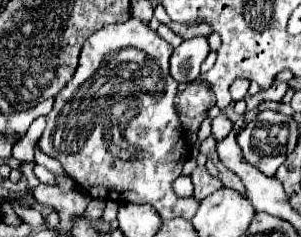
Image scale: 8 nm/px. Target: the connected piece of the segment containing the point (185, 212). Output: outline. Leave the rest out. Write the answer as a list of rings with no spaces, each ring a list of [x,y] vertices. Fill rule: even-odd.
[[[130,17],[126,23],[106,25],[96,31],[82,47],[74,77],[56,95],[38,147],[42,153],[60,161],[62,169],[94,199],[108,199],[116,203],[150,203],[162,219],[192,219],[200,203],[194,197],[178,197],[172,189],[172,183],[182,173],[190,149],[174,107],[178,81],[170,77],[170,55],[170,43],[158,37],[154,29],[136,17]],[[126,147],[140,147],[142,159],[138,159],[138,149],[134,149],[130,159],[124,159],[122,151]]]

